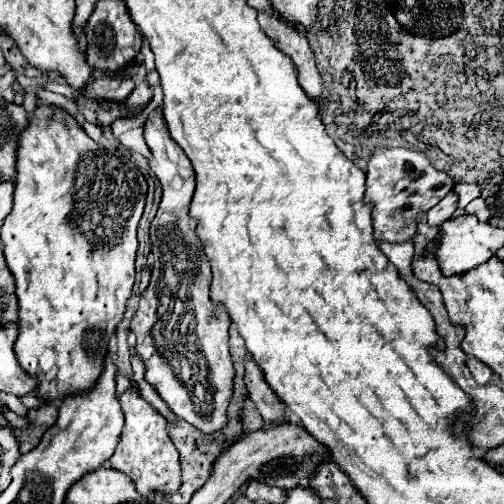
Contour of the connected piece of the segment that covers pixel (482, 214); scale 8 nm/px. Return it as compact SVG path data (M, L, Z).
M475 198L473 202L469 202L467 204L467 214L477 216L481 222L489 220L489 208L487 208L487 204L485 204L483 198Z

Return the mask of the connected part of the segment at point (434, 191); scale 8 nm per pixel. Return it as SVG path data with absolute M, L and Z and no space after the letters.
M377 148L367 162L367 202L373 202L375 240L403 242L413 238L417 222L429 212L447 192L453 190L453 180L437 170L419 150L409 148Z

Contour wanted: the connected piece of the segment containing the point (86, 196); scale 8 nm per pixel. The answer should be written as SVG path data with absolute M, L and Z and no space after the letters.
M37 104L33 116L27 122L25 132L19 136L17 144L17 162L15 162L15 192L13 192L13 210L3 222L1 228L1 242L5 250L7 264L15 276L15 286L17 286L17 298L19 298L19 338L15 342L15 354L25 372L35 376L39 380L39 396L53 402L55 398L63 400L69 394L75 392L85 392L93 388L95 380L99 378L103 370L103 360L109 348L109 340L115 334L117 324L123 318L125 312L125 302L131 296L131 286L135 282L135 252L137 252L137 222L143 214L145 206L145 192L147 192L147 182L139 168L123 156L115 148L105 148L97 142L93 142L81 124L77 122L75 116L65 112L59 106L49 106L49 104Z

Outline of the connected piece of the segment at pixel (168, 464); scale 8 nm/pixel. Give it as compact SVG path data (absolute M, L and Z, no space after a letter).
M129 386L119 396L119 400L125 416L125 426L119 436L115 454L111 456L111 466L125 472L143 496L147 496L151 490L161 490L169 494L179 490L181 486L179 452L167 434L167 420L139 394L135 386Z

